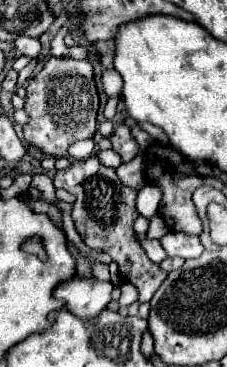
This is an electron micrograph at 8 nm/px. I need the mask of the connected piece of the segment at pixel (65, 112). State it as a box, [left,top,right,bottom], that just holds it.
[24,57,100,157]

